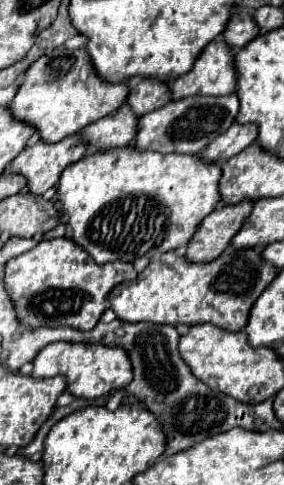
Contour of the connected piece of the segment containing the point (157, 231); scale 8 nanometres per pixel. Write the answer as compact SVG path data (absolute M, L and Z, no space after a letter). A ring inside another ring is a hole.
M125 146L95 152L67 166L59 178L57 198L63 214L67 216L67 226L73 230L73 242L97 264L135 262L141 256L157 260L161 254L185 246L201 220L213 212L219 202L219 178L221 168L217 164L203 162L199 156L159 154L151 150L145 150L145 154L133 154L133 150Z

